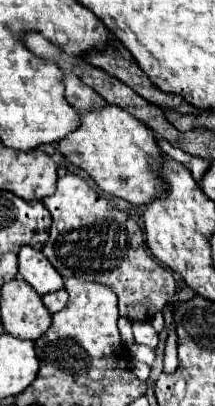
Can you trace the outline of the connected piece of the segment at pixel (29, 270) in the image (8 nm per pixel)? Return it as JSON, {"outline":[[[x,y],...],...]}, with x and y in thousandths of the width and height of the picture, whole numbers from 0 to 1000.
{"outline":[[[135,603],[98,608],[98,618],[88,618],[88,677],[135,702],[153,702],[153,712],[181,727],[247,722],[247,717],[274,717],[293,707],[284,677],[219,643],[219,633]]]}

